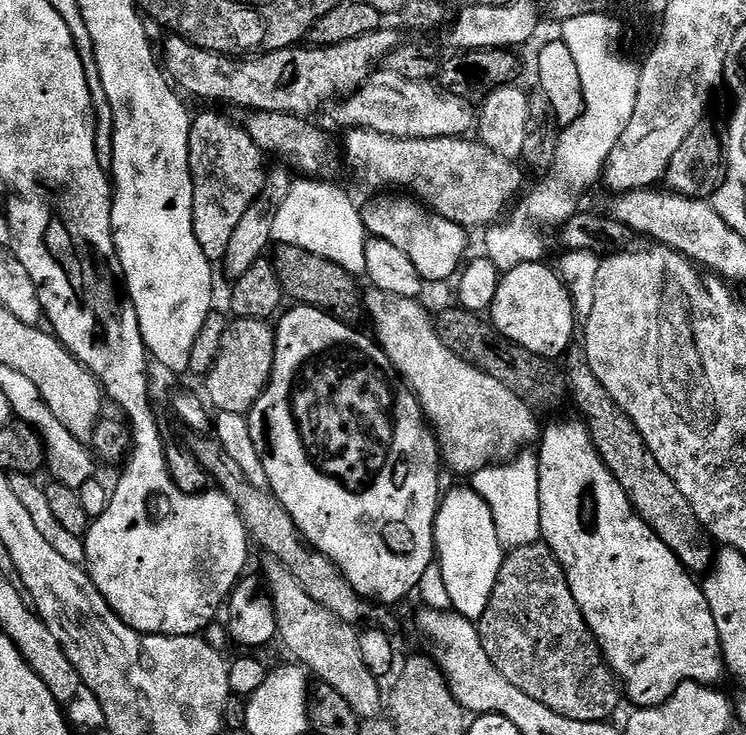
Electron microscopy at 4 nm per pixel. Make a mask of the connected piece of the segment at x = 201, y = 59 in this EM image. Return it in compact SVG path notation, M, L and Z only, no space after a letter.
M381 28L362 34L362 38L325 48L293 46L255 58L233 58L202 50L175 34L167 38L164 52L162 48L162 64L167 75L185 93L188 91L190 95L201 96L204 100L237 104L240 110L291 112L293 116L305 118L311 117L311 112L318 111L323 104L331 105L348 99L366 83L386 55L401 43L396 31Z

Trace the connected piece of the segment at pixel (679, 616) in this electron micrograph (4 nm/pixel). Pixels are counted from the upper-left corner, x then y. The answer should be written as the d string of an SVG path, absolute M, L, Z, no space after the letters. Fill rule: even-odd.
M579 419L576 420L560 420L557 424L550 425L549 428L547 425L538 441L538 459L540 461L538 494L540 495L540 534L543 543L548 545L552 555L564 567L564 573L570 582L570 590L574 594L574 602L578 602L590 630L596 635L597 642L600 643L600 649L604 651L604 656L608 659L608 665L616 673L627 699L629 696L636 708L652 708L656 704L666 702L674 694L674 690L678 690L678 686L682 686L688 680L692 680L696 684L715 685L716 679L722 674L725 675L726 665L718 638L718 626L714 622L714 614L704 597L703 587L698 583L698 580L696 584L695 578L688 573L691 571L685 564L678 562L678 558L670 550L670 546L666 546L666 542L662 542L662 538L658 538L658 534L654 534L651 526L632 509L630 498L622 490L622 486L618 486L614 474L610 474L610 470L596 453L588 425Z

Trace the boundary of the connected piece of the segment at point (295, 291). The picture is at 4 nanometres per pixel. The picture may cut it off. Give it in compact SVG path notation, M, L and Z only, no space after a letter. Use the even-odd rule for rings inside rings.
M281 244L275 249L276 256L271 257L276 268L278 281L285 297L296 304L305 304L330 313L343 324L359 325L365 319L364 298L359 288L357 277L351 276L338 262L330 262L330 258L322 258L318 254L310 254L310 250L302 250L298 246Z

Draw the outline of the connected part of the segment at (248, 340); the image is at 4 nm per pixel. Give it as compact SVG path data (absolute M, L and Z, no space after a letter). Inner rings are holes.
M233 319L220 343L218 358L206 377L208 396L217 413L247 414L264 391L274 370L276 330L267 319Z

